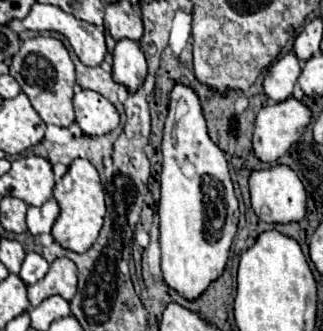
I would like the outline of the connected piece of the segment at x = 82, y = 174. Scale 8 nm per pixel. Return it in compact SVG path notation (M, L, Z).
M75 158L67 174L55 184L53 198L57 200L61 210L53 226L55 242L73 252L87 252L87 248L95 244L99 236L99 228L103 226L103 216L105 216L105 192L95 166L85 158Z

